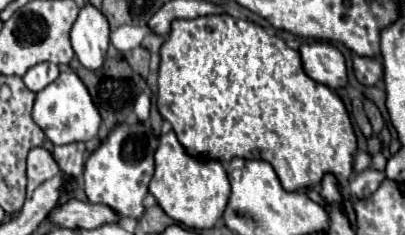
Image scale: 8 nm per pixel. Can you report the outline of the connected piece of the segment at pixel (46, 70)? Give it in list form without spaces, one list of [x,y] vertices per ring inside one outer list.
[[[38,63],[38,65],[34,65],[22,79],[24,79],[24,83],[26,83],[26,87],[28,87],[30,91],[38,93],[38,91],[42,91],[46,85],[50,85],[50,83],[58,77],[58,73],[60,73],[58,65],[54,65],[54,63]]]

